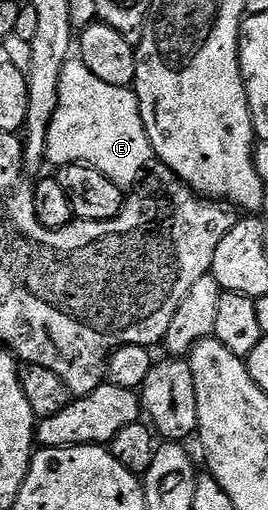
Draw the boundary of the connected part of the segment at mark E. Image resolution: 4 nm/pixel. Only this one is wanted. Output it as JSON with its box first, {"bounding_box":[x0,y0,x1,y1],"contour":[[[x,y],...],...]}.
{"bounding_box":[45,60,155,187],"contour":[[[79,60],[66,62],[59,80],[59,104],[47,132],[45,157],[57,168],[74,164],[89,166],[103,172],[107,180],[119,187],[136,187],[146,173],[145,165],[155,158],[147,128],[143,128],[136,93],[128,86],[99,80]]]}

